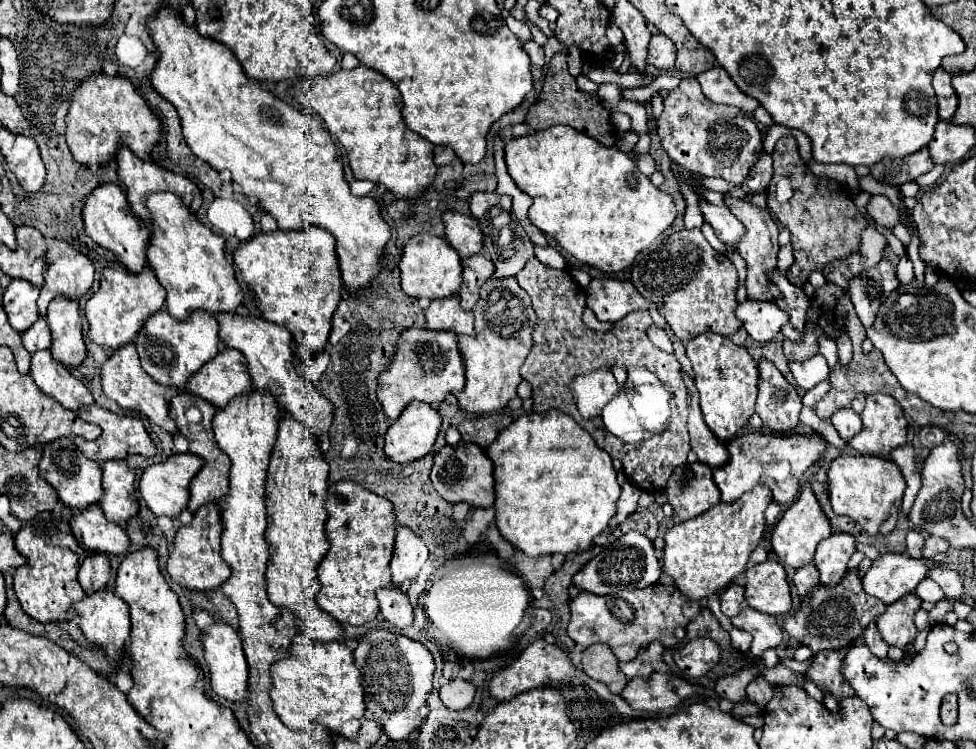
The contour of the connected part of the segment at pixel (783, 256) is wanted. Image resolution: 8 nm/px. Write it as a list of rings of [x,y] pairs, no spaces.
[[[787,244],[779,250],[779,262],[777,262],[777,268],[779,270],[787,270],[789,266],[793,264],[793,246]]]

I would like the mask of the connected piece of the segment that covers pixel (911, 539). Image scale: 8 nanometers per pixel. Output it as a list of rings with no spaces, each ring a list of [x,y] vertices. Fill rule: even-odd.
[[[911,530],[907,534],[907,554],[913,556],[913,558],[921,558],[923,560],[923,544],[925,544],[925,538],[923,534]]]

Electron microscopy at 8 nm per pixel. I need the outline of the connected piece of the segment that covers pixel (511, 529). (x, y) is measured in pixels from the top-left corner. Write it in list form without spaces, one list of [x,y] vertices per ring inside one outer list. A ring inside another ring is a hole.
[[[559,410],[523,414],[499,432],[487,454],[493,460],[497,528],[505,540],[527,556],[585,552],[593,546],[593,538],[609,528],[609,520],[615,516],[615,500],[621,494],[621,486],[615,480],[617,472],[611,456],[569,414]]]

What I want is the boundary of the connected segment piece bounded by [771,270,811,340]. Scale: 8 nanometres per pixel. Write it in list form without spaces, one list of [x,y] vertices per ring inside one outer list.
[[[777,270],[771,274],[771,280],[773,280],[775,284],[779,284],[783,296],[785,296],[785,298],[779,302],[779,306],[785,308],[787,314],[789,314],[789,324],[781,330],[781,334],[783,334],[785,338],[789,338],[789,340],[801,340],[803,328],[807,326],[807,312],[811,310],[811,298],[807,298],[805,292],[803,292],[799,286],[791,284],[791,282],[789,282],[781,272],[777,272]]]

